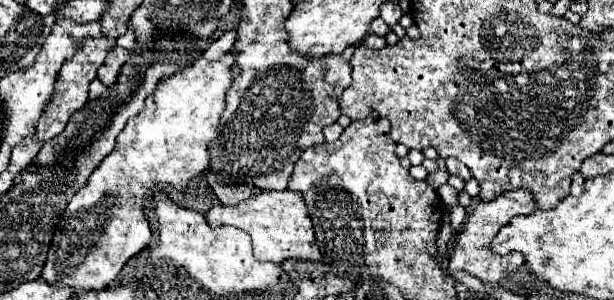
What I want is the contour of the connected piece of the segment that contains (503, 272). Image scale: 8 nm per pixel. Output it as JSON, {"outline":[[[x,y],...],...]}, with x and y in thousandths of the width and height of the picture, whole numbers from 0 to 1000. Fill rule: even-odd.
{"outline":[[[834,637],[818,643],[811,663],[805,663],[798,677],[782,670],[743,790],[743,817],[733,837],[730,890],[736,903],[756,897],[788,943],[811,943],[814,930],[831,930],[844,903],[844,890],[853,877],[853,850],[850,843],[831,843],[831,850],[818,857],[818,850],[805,843],[798,823],[798,803],[811,783],[811,770],[824,743],[831,743],[831,730],[834,730]]]}

